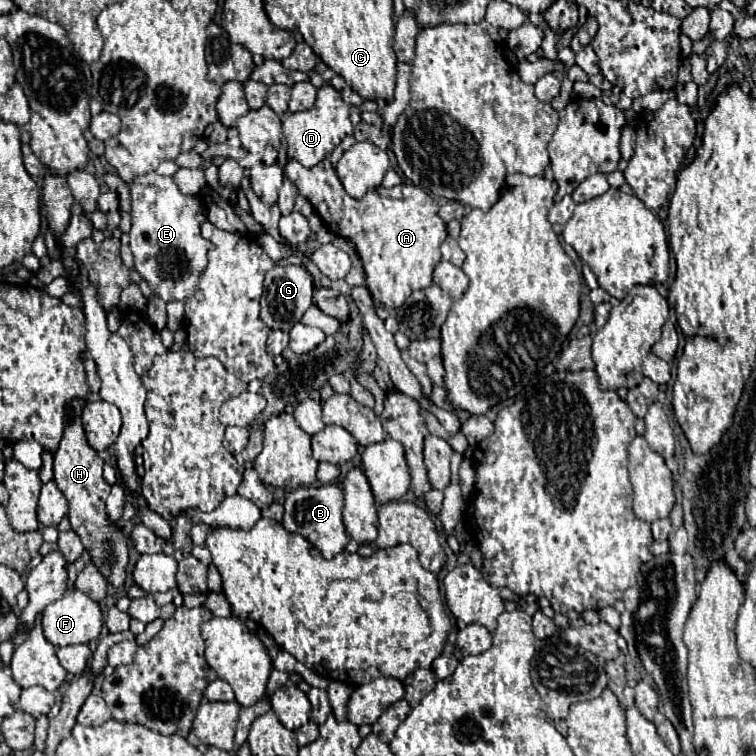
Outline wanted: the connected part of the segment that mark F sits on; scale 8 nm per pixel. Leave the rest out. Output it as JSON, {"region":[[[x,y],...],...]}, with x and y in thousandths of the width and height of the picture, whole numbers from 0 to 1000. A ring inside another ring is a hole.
{"region":[[[95,779],[90,782],[79,795],[63,800],[56,808],[56,832],[63,851],[71,856],[82,853],[103,853],[103,851],[119,851],[132,843],[135,832],[135,808],[127,795],[122,795],[114,784]]]}

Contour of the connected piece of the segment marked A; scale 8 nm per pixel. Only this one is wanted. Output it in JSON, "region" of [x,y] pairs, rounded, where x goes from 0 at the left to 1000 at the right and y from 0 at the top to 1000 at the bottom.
{"region":[[[389,210],[376,218],[376,231],[394,245],[413,274],[426,284],[431,300],[466,319],[479,343],[487,385],[492,396],[513,409],[526,409],[550,382],[563,382],[571,374],[571,356],[582,345],[582,321],[593,313],[587,292],[579,287],[579,266],[545,242],[511,250],[497,247],[481,263],[466,263],[437,213],[429,210],[415,221],[402,221]]]}

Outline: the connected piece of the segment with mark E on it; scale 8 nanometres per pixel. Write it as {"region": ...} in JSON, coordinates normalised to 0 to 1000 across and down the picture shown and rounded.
{"region":[[[190,229],[172,242],[172,261],[175,261],[175,303],[172,303],[172,329],[177,335],[177,351],[185,366],[198,377],[201,388],[209,390],[217,401],[225,398],[246,398],[257,393],[265,382],[265,366],[275,351],[275,332],[283,324],[267,313],[265,300],[275,292],[275,276],[270,274],[262,258],[243,258],[228,234],[214,234],[201,229]]]}

